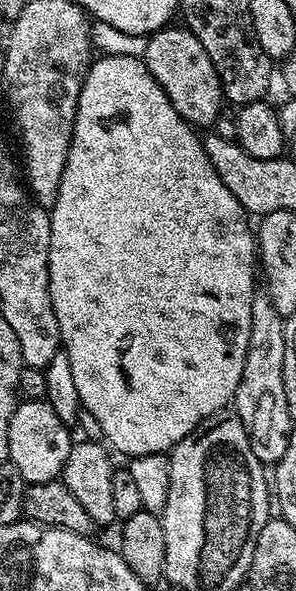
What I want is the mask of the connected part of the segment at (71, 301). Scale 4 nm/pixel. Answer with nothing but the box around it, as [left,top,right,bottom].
[49,55,257,458]

